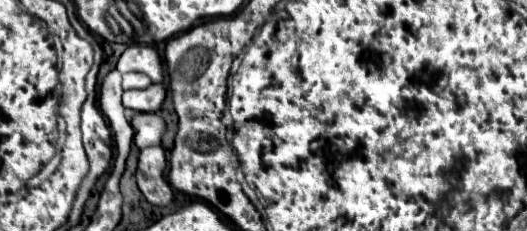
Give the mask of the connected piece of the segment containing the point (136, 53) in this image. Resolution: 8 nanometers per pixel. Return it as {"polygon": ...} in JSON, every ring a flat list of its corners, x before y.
{"polygon":[[130,45,122,53,116,69,120,73,128,73,128,71,144,73,152,79,152,83,162,83,164,81,162,59,160,59,158,51,150,45]]}

